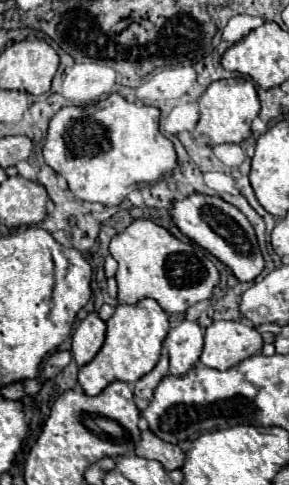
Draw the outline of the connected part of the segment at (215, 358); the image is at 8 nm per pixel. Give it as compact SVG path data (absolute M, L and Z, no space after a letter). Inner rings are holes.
M216 321L206 329L200 361L212 369L230 369L236 363L260 353L262 337L242 321Z

